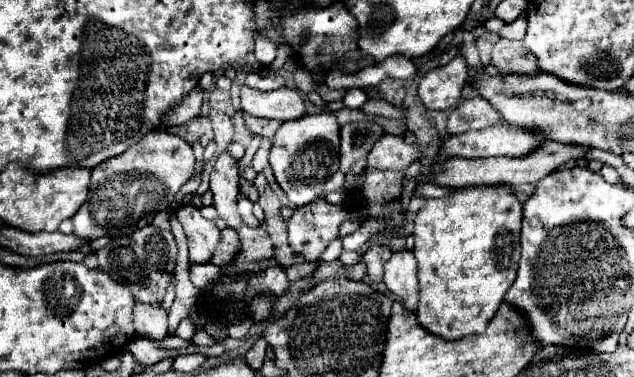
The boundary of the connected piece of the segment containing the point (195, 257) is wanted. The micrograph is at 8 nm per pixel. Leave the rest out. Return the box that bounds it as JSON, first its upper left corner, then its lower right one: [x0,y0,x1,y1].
[177,207,221,263]

